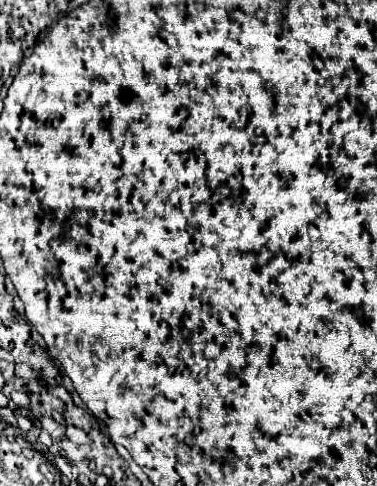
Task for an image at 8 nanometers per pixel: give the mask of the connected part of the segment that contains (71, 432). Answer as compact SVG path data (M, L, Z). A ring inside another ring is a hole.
M73 425L66 426L65 435L76 445L91 443L89 436L82 429L76 428Z

